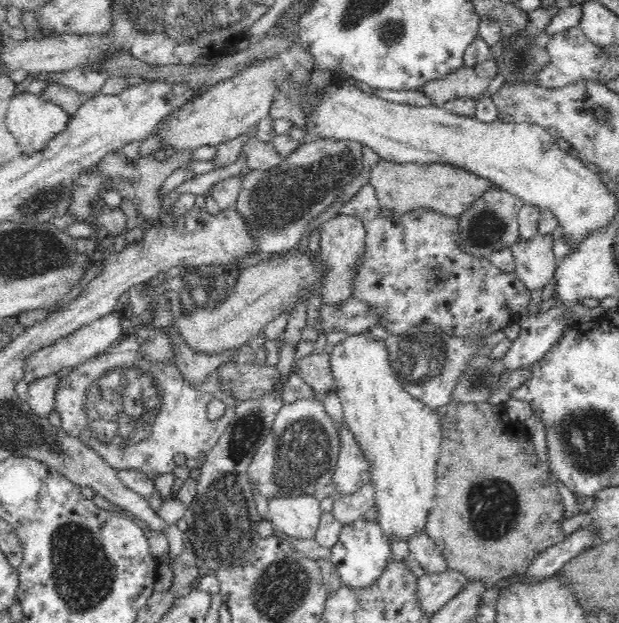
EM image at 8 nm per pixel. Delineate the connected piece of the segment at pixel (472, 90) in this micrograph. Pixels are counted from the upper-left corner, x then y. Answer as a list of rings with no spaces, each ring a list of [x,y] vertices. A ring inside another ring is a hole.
[[[490,57],[478,66],[463,67],[442,80],[428,82],[420,91],[437,107],[442,107],[445,102],[457,98],[468,97],[478,101],[488,94],[487,88],[498,73],[499,65]]]

